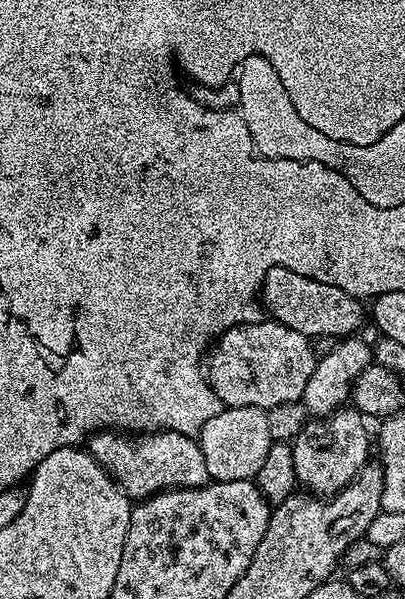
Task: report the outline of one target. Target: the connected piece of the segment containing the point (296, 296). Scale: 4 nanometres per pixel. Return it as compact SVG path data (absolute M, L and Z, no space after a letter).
M286 267L267 269L265 280L261 283L260 302L264 310L269 311L274 320L287 329L295 329L295 333L308 335L310 340L329 339L336 341L342 337L353 337L367 322L367 311L362 300L356 295L347 293L347 289L339 289L339 285L327 285L323 281L315 281L311 277L303 277L303 273L295 273Z

